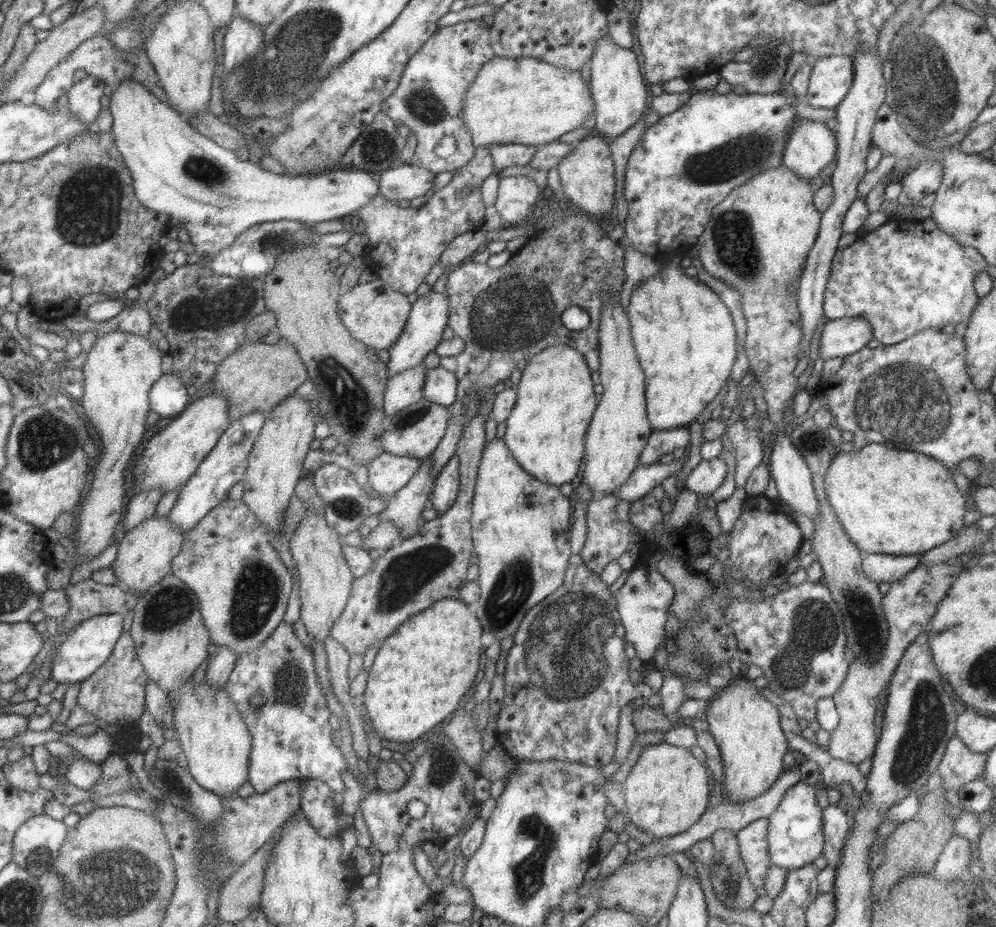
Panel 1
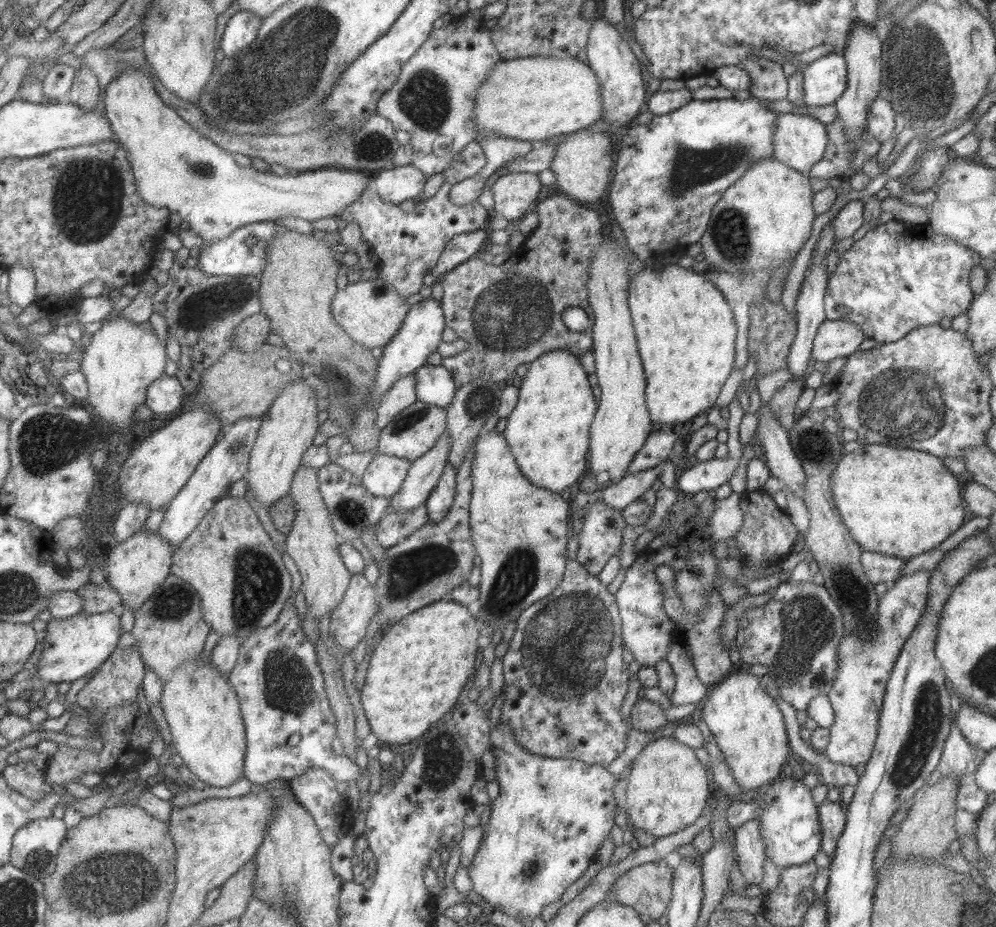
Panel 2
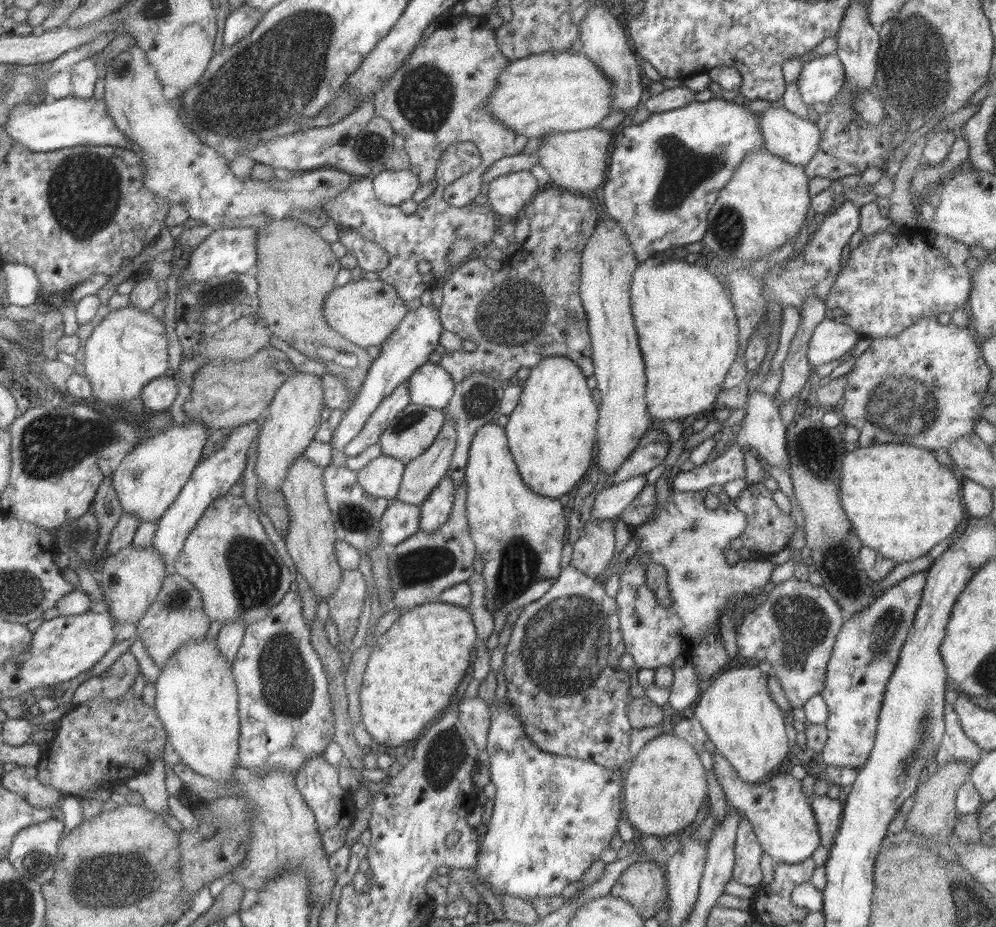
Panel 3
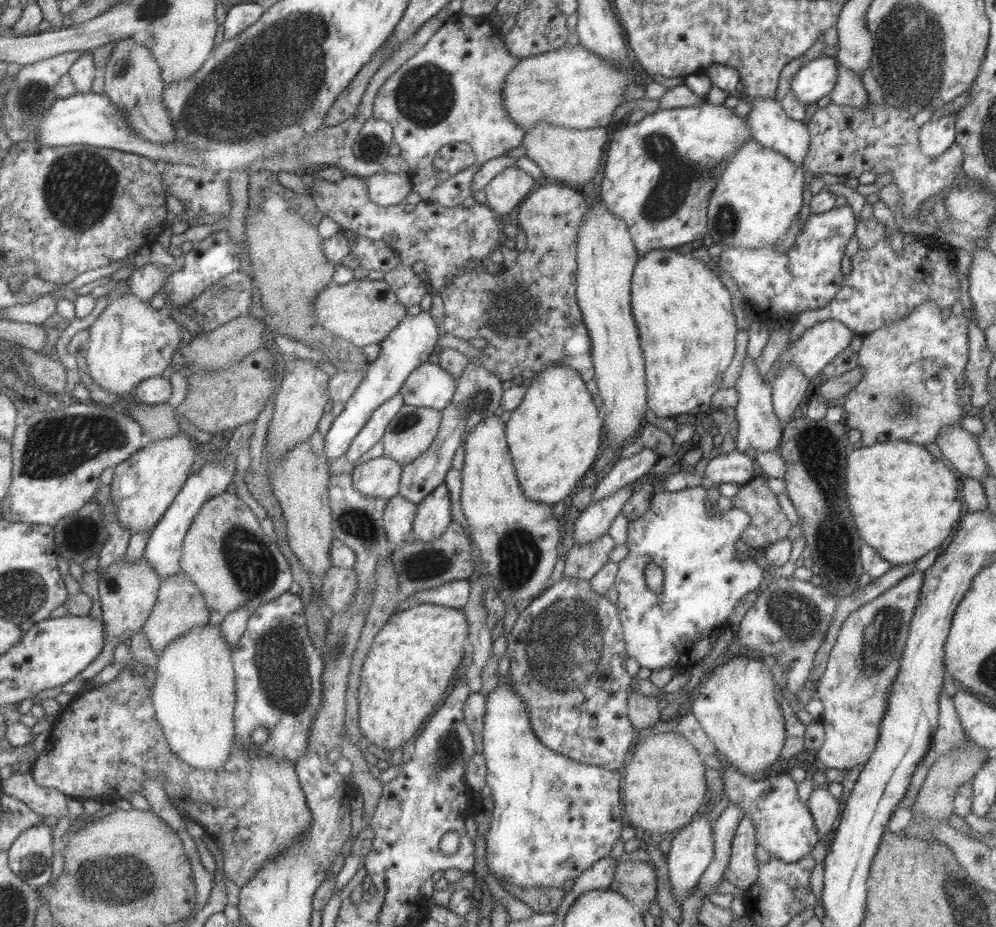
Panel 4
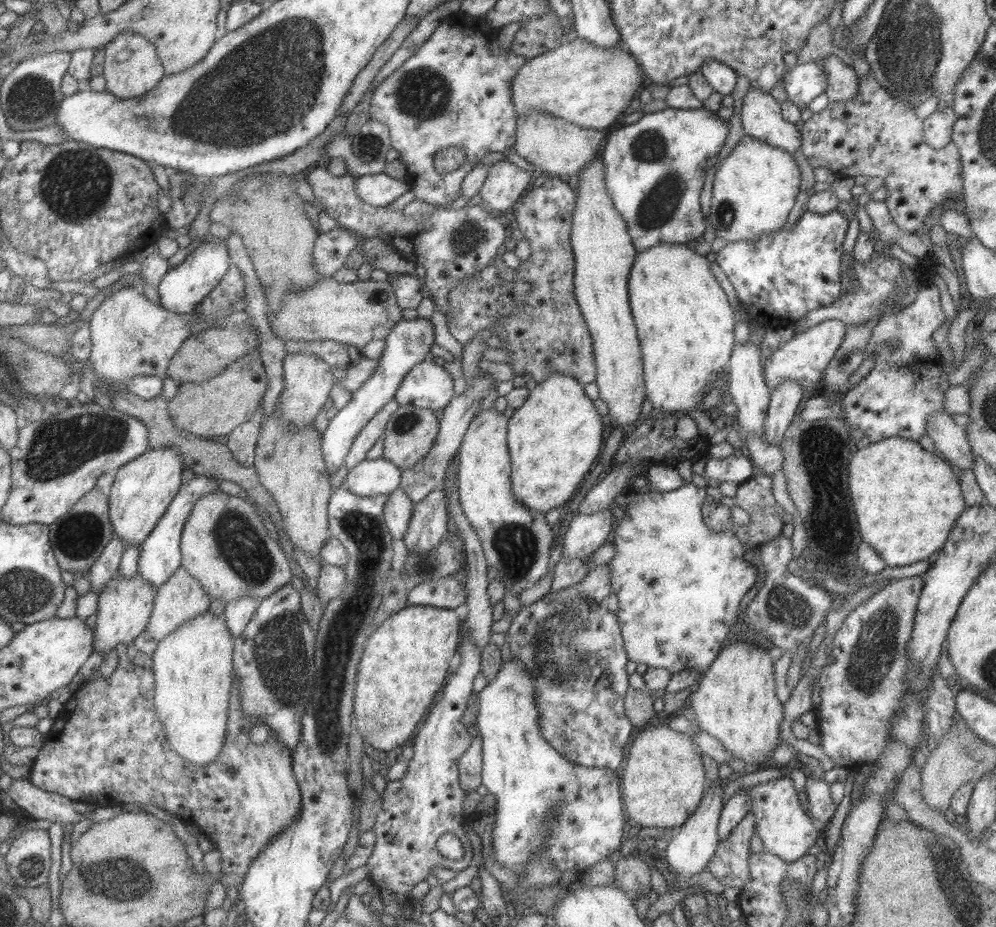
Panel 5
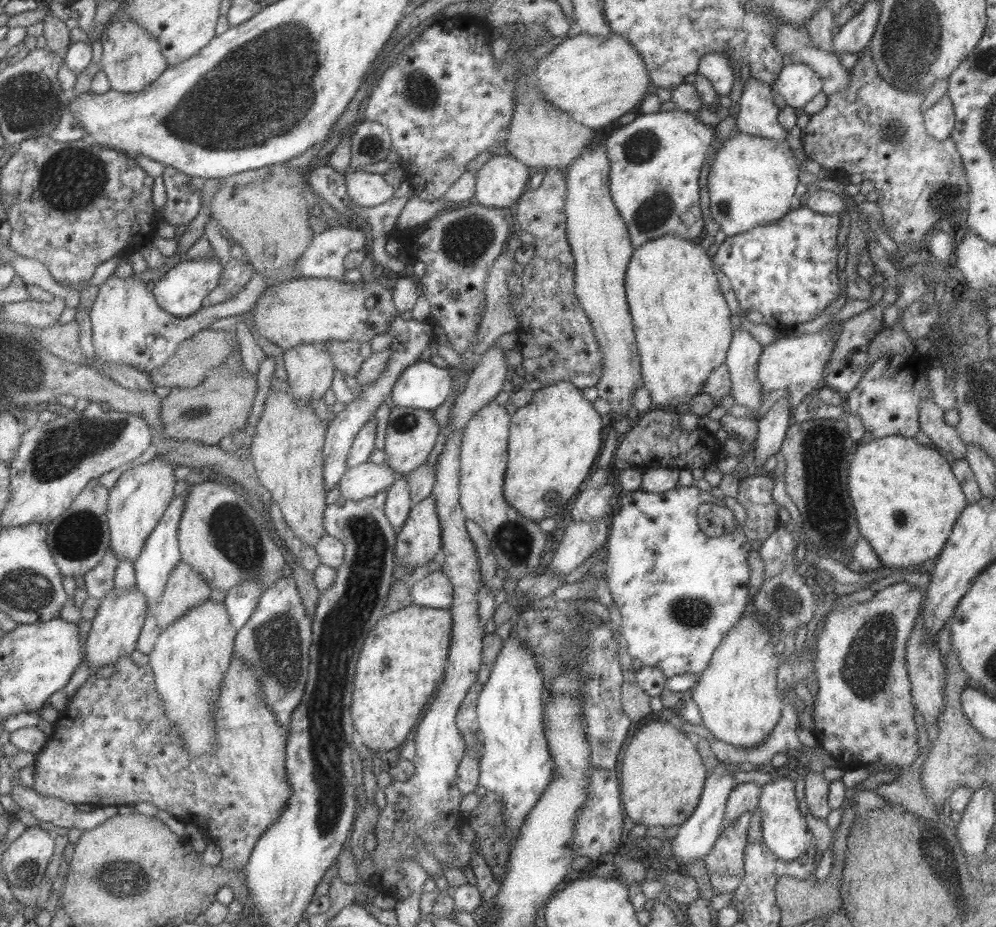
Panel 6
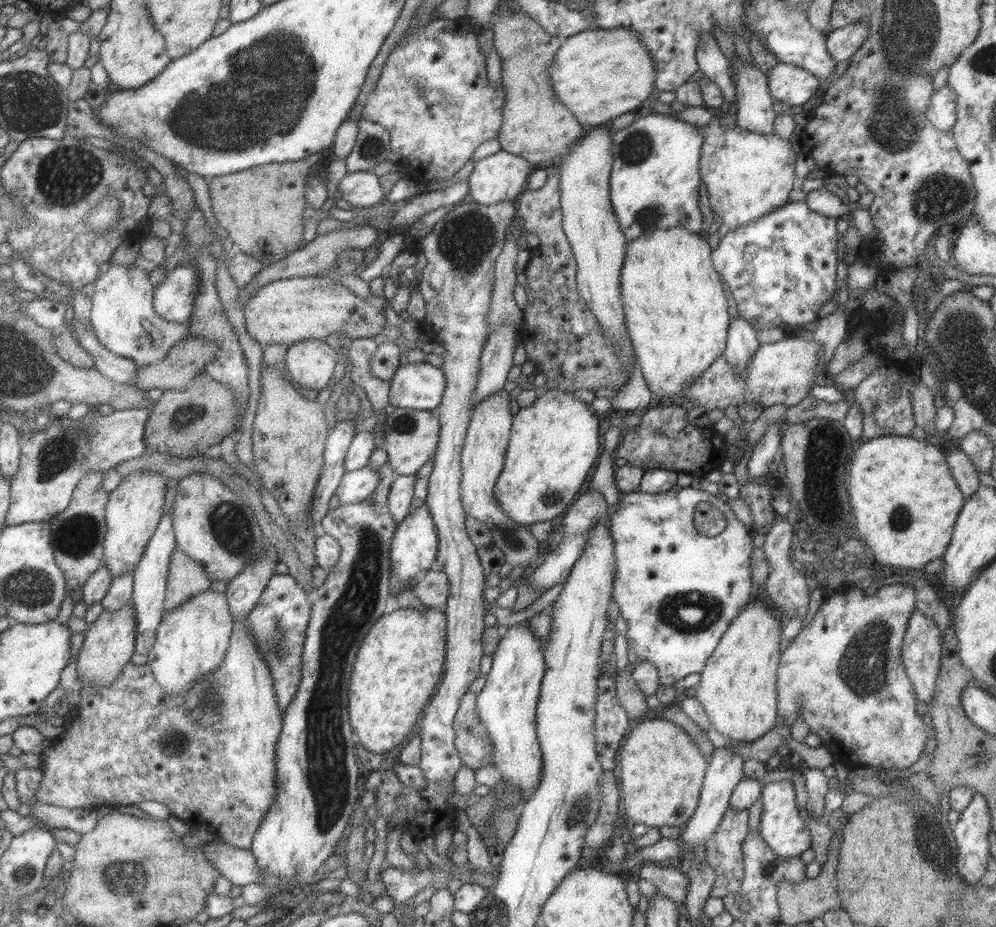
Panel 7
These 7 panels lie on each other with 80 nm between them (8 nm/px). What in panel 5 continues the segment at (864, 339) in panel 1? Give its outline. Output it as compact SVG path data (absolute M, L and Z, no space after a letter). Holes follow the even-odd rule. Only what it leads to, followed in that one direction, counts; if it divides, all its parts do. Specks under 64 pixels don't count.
M829 319L813 325L809 329L798 332L791 339L773 350L769 357L762 362L763 378L771 390L777 388L786 380L794 380L803 392L816 392L819 390L824 368L829 364L837 347L841 344L846 326L840 320Z

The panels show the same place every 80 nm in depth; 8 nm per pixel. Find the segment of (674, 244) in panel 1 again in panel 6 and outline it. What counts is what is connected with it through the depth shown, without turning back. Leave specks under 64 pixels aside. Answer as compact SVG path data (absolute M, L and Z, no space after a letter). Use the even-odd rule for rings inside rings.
M673 108L637 113L633 121L605 139L610 198L627 227L633 248L665 233L693 239L704 230L697 178L715 142L713 134L714 127L703 125L691 111Z

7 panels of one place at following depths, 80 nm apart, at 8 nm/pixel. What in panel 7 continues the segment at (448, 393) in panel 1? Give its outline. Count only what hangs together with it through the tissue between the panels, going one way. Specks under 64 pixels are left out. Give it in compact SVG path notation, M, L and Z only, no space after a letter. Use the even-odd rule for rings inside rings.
M403 361L387 381L389 383L388 402L395 408L425 410L435 412L441 402L445 379L441 369L425 361L408 363Z

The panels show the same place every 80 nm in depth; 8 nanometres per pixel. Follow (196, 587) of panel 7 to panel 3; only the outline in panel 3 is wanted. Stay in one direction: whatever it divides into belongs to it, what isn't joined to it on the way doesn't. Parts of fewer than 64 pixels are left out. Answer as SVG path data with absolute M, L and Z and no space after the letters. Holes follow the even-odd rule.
M173 573L165 576L153 602L136 622L136 636L143 642L151 660L161 668L182 644L205 637L209 622L199 591L186 578Z

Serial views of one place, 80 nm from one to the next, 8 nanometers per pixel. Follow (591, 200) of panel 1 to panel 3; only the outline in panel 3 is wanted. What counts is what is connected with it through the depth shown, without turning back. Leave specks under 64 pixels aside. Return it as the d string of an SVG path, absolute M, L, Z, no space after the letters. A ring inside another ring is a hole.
M597 126L577 131L553 131L538 137L542 141L534 154L550 181L577 195L593 198L593 192L605 180L605 170L608 168L607 148L611 142L609 131Z

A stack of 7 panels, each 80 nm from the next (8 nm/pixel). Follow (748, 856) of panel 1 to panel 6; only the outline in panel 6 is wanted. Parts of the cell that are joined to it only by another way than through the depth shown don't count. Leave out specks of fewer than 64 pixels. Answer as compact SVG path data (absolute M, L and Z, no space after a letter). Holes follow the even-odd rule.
M747 811L722 827L703 858L715 896L732 893L744 878L744 846L749 818L751 812Z

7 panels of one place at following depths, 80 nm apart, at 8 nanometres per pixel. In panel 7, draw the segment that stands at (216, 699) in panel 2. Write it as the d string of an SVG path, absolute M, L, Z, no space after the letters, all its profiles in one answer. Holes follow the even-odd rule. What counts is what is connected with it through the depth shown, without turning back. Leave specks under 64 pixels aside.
M205 589L170 608L162 615L154 643L146 654L155 682L174 697L217 668L228 648L232 619L226 596L212 589Z

